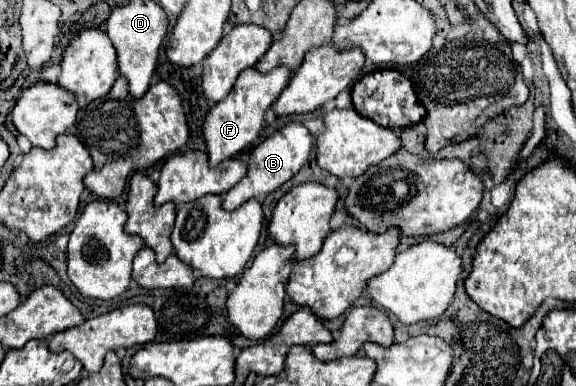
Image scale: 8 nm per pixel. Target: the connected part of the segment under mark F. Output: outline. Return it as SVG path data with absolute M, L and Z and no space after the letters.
M285 66L273 68L267 74L261 74L255 68L247 68L239 74L231 94L217 102L205 122L203 122L203 134L205 134L205 142L207 142L207 152L209 152L209 164L217 166L227 158L235 158L241 150L249 148L257 136L261 134L263 126L265 126L265 112L269 110L269 106L273 106L273 102L277 100L277 96L283 92L283 88L289 84L291 78L291 70Z

